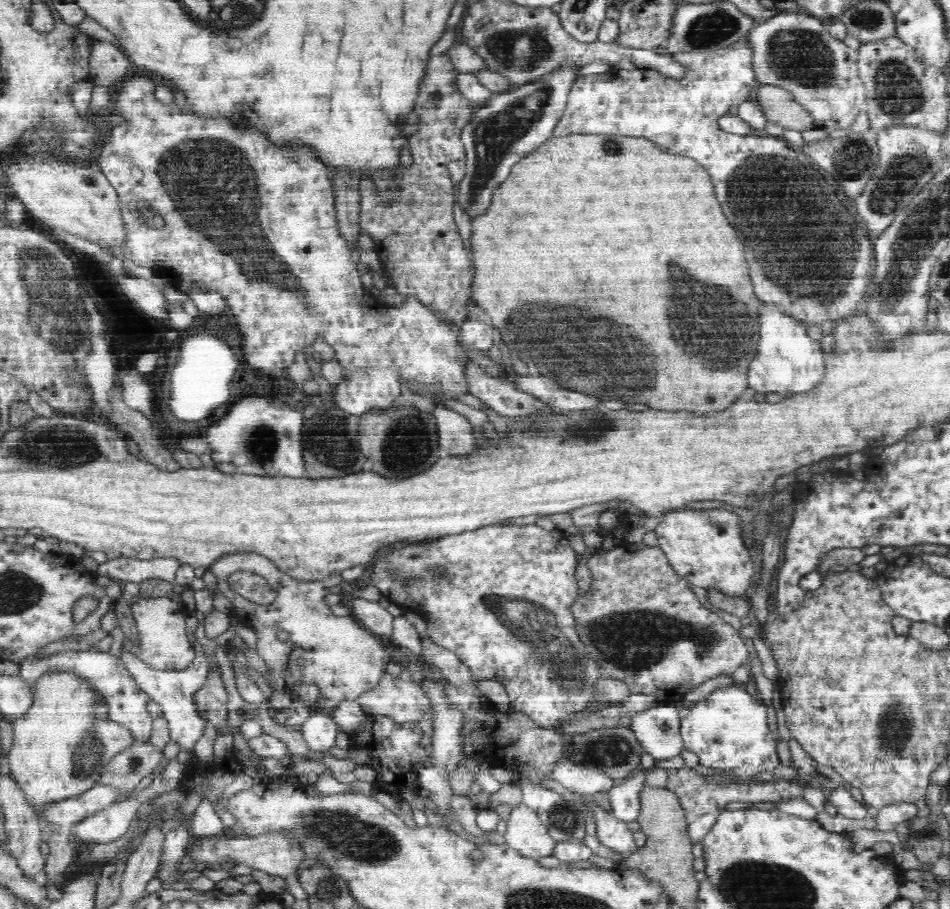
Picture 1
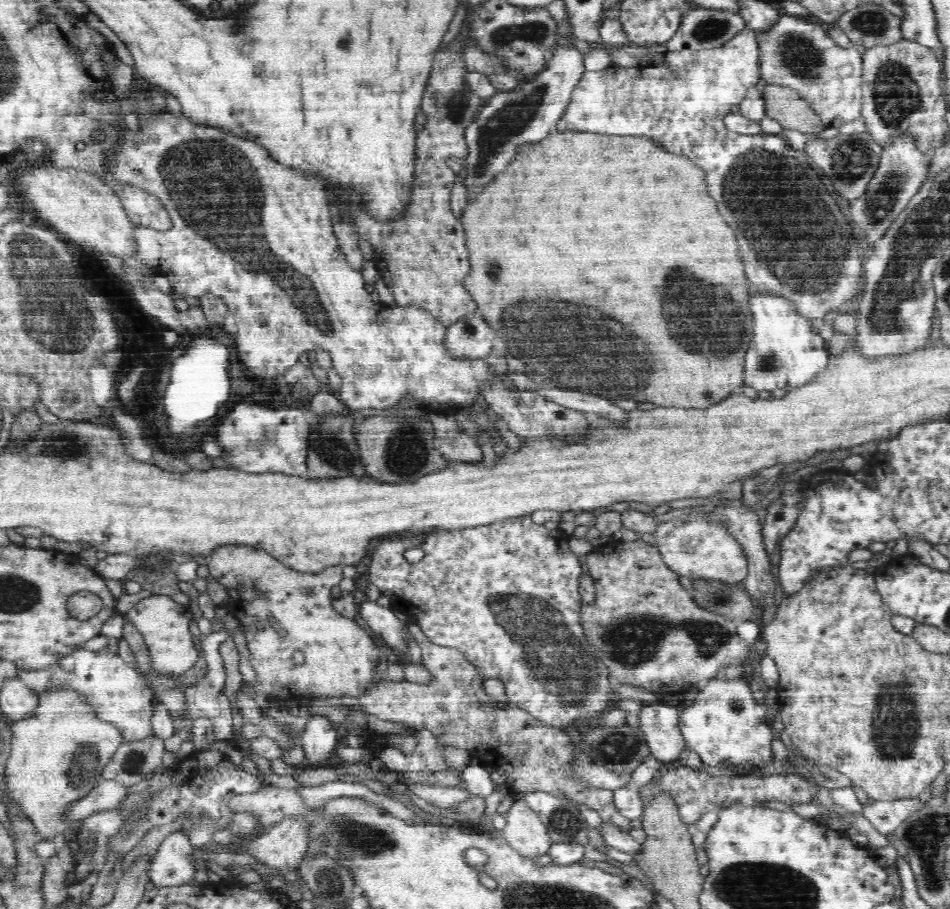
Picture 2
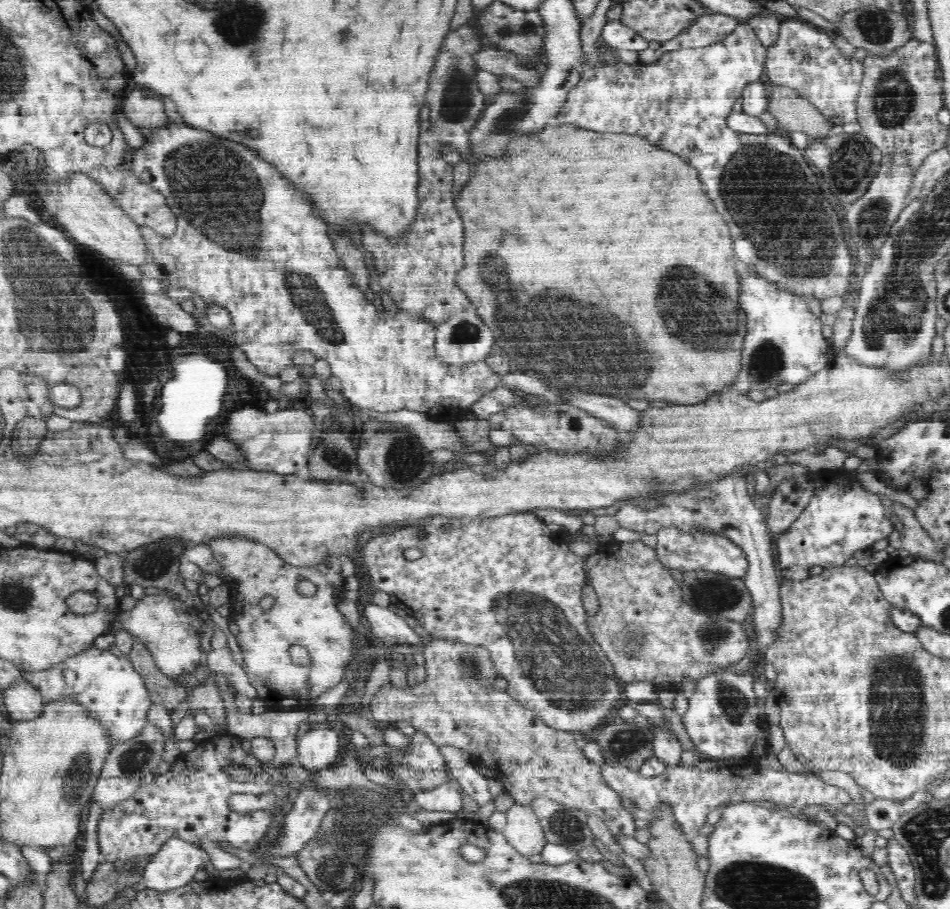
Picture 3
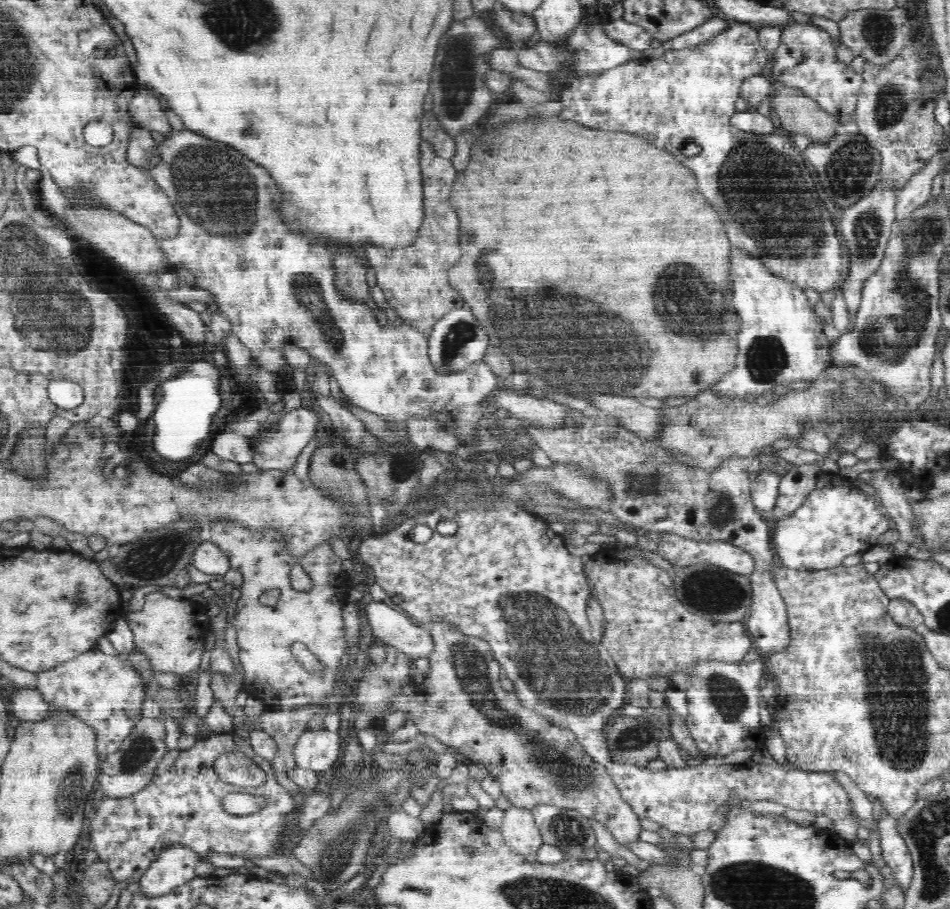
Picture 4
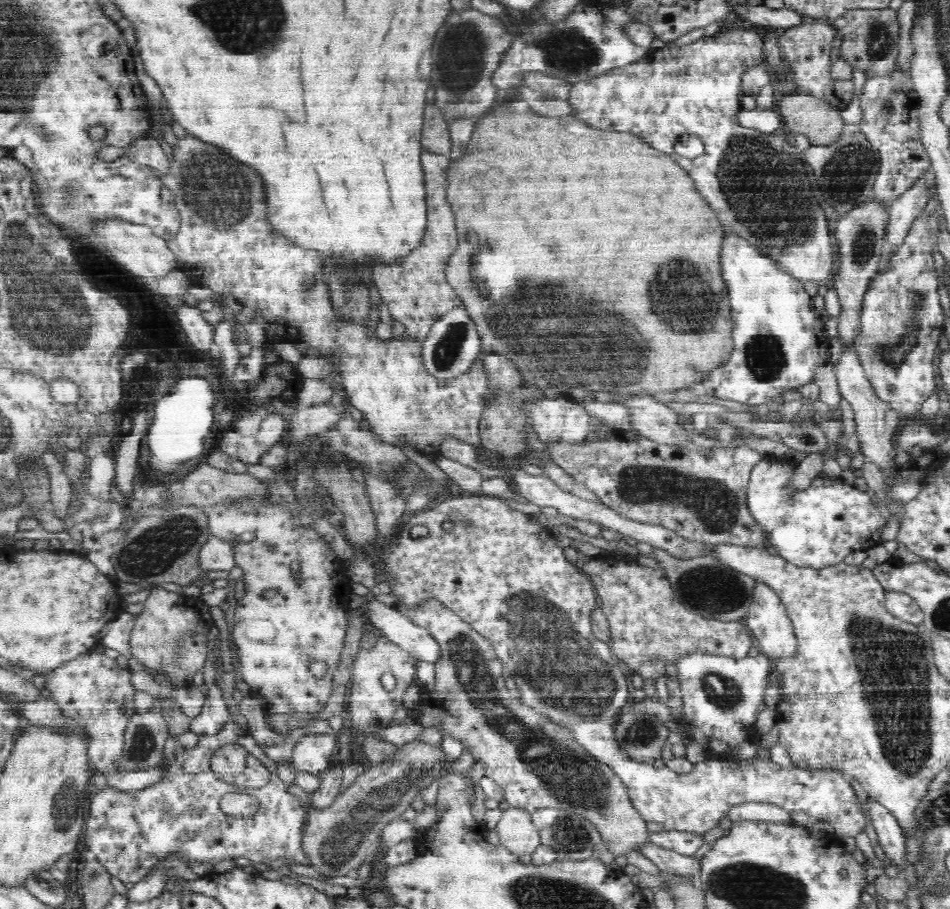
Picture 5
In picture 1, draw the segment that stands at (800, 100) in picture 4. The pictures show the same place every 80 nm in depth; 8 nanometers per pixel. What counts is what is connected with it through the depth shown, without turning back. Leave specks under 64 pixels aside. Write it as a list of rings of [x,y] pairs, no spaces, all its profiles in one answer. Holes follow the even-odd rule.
[[[762,84],[756,89],[756,99],[768,121],[798,132],[817,128],[816,120],[801,102],[798,102],[796,98],[795,100],[780,98],[778,92],[780,88],[776,85]]]

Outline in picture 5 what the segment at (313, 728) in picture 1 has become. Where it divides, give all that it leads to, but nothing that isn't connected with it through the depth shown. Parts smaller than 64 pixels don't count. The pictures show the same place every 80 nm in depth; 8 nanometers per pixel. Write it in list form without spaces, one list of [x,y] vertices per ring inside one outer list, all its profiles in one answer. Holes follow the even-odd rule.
[[[308,734],[294,747],[291,763],[300,773],[308,773],[314,777],[318,777],[320,772],[326,770],[331,764],[332,750],[335,747],[335,734],[311,735]]]

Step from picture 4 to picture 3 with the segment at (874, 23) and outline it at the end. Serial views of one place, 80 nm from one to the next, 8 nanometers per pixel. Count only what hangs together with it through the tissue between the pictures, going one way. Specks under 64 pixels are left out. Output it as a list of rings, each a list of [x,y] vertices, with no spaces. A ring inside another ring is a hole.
[[[865,6],[858,10],[846,13],[842,20],[836,23],[836,34],[854,48],[866,50],[866,56],[884,58],[894,54],[907,42],[915,38],[908,20],[902,12],[894,12],[890,9]]]

